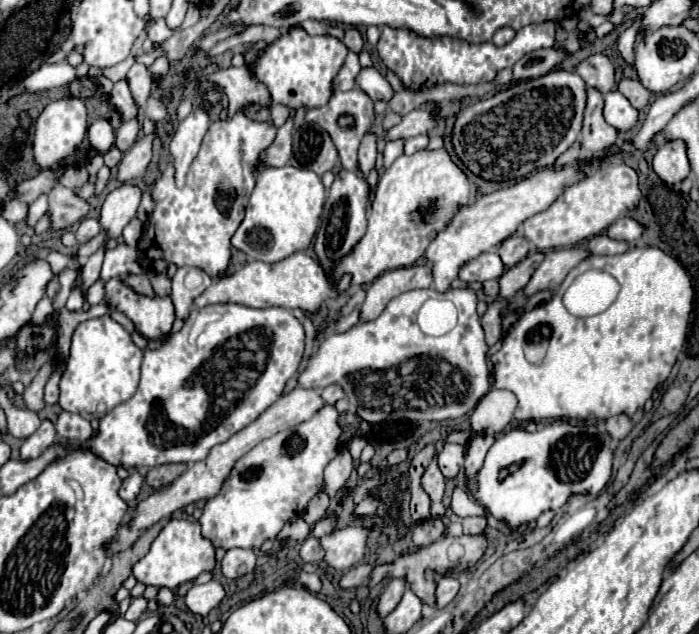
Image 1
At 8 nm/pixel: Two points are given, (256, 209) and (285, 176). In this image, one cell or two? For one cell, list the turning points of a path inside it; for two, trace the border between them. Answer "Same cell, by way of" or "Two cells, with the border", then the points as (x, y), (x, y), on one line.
Same cell, by way of (263, 190)

